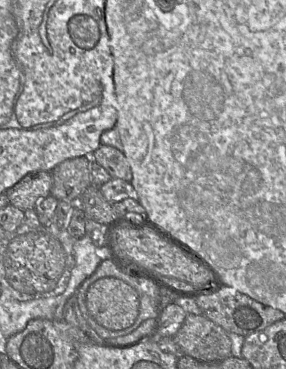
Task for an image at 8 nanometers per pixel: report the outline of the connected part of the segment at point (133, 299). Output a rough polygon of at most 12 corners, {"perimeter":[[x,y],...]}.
{"perimeter":[[114,277],[90,285],[86,306],[98,324],[129,328],[137,291]]}

